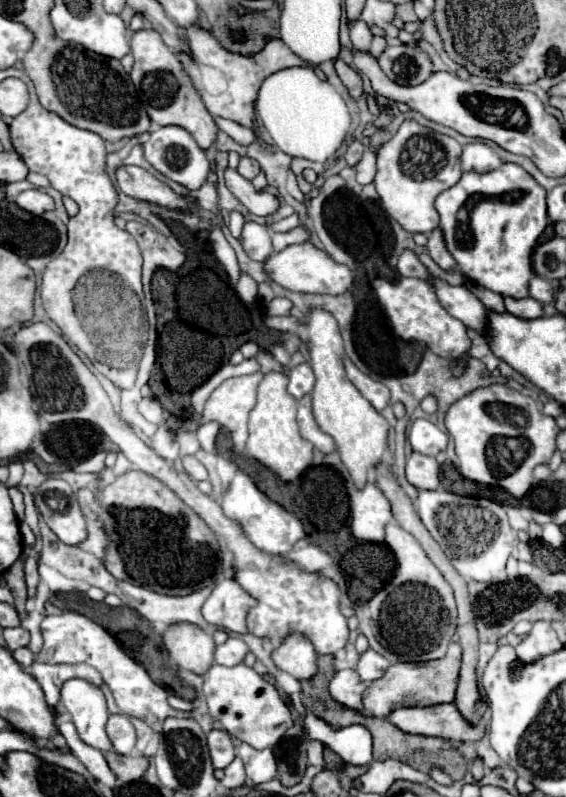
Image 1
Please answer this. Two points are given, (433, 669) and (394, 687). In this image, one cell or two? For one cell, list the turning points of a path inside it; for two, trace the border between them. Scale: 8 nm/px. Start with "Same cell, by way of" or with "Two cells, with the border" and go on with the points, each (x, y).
Same cell, by way of (413, 674)

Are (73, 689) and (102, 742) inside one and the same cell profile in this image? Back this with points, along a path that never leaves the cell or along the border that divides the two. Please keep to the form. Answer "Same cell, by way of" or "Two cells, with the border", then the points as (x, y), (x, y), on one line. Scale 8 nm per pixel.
Same cell, by way of (95, 719)

